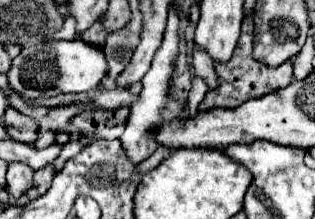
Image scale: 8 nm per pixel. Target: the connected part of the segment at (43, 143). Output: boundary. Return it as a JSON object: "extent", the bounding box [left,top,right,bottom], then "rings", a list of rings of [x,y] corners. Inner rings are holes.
{"extent":[33,125,57,149],"rings":[[[43,125],[43,127],[39,127],[39,131],[37,131],[37,139],[35,139],[33,147],[35,147],[35,149],[45,149],[45,147],[49,147],[49,145],[55,143],[55,137],[57,137],[57,131],[47,129],[47,127]]]}

